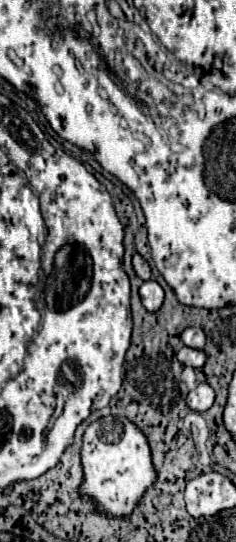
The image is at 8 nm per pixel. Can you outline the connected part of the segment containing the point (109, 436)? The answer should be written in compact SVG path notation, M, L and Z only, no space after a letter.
M120 415L100 417L86 427L82 445L82 467L84 483L80 491L94 497L98 511L116 517L130 515L142 493L156 479L146 437L142 435L142 431L138 431L138 427L134 427L134 423L130 423L130 419Z

